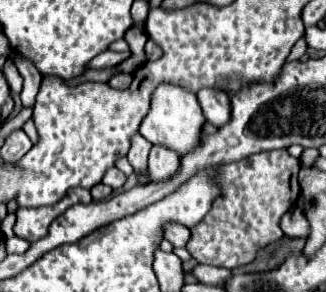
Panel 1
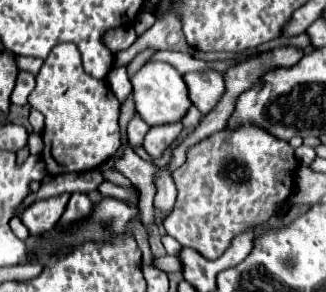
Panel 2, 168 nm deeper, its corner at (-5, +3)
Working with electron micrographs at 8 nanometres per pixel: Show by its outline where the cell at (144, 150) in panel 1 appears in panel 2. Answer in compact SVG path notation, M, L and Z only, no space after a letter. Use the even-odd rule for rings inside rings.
M134 115L130 119L130 123L128 123L128 141L130 141L132 147L142 145L142 137L146 135L146 129L148 129L148 125L140 119L140 115Z

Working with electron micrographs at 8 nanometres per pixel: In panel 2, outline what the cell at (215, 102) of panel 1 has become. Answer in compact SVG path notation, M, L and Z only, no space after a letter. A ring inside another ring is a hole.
M208 69L198 73L186 73L184 83L188 87L188 99L194 107L200 109L202 115L210 113L214 105L220 101L224 93L224 79L220 71Z

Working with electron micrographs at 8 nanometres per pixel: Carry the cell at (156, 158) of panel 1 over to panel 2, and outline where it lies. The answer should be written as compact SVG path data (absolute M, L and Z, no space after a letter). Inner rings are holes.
M166 123L166 125L154 125L148 129L146 137L144 137L144 149L154 155L160 157L162 151L166 149L166 145L170 145L174 141L174 137L178 137L178 133L182 131L182 123Z

